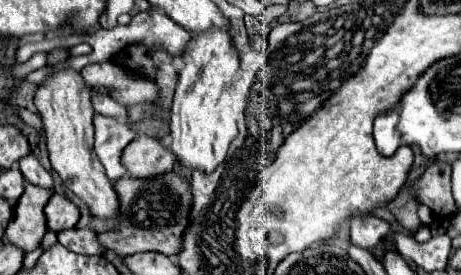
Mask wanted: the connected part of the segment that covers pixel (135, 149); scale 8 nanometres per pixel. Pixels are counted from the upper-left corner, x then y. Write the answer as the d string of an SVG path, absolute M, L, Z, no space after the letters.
M139 134L123 150L123 166L133 178L157 176L161 172L171 170L175 162L177 158L169 152L169 148L147 134Z

